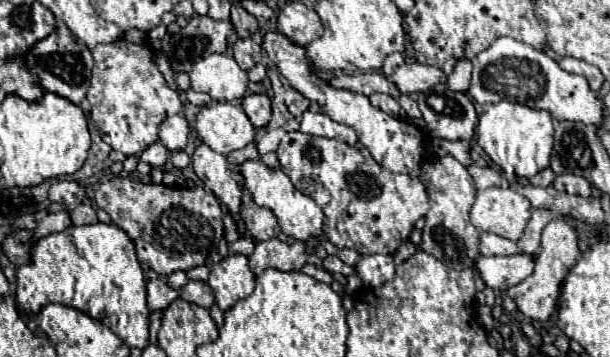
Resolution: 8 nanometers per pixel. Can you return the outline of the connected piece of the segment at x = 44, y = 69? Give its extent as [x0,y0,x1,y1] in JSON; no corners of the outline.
[26,23,94,105]

